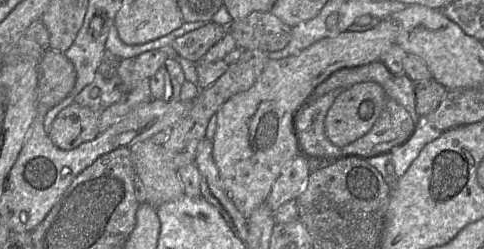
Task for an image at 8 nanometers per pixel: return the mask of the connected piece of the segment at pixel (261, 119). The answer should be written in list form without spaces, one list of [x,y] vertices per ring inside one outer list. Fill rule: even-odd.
[[[386,18],[376,21],[375,26],[365,32],[345,31],[337,37],[317,41],[297,55],[269,59],[252,87],[233,95],[220,106],[216,114],[217,128],[212,140],[213,159],[229,198],[247,219],[256,208],[265,203],[284,167],[303,151],[295,133],[294,116],[314,89],[338,70],[380,60],[382,55],[396,44],[397,35],[397,24],[390,18]]]

